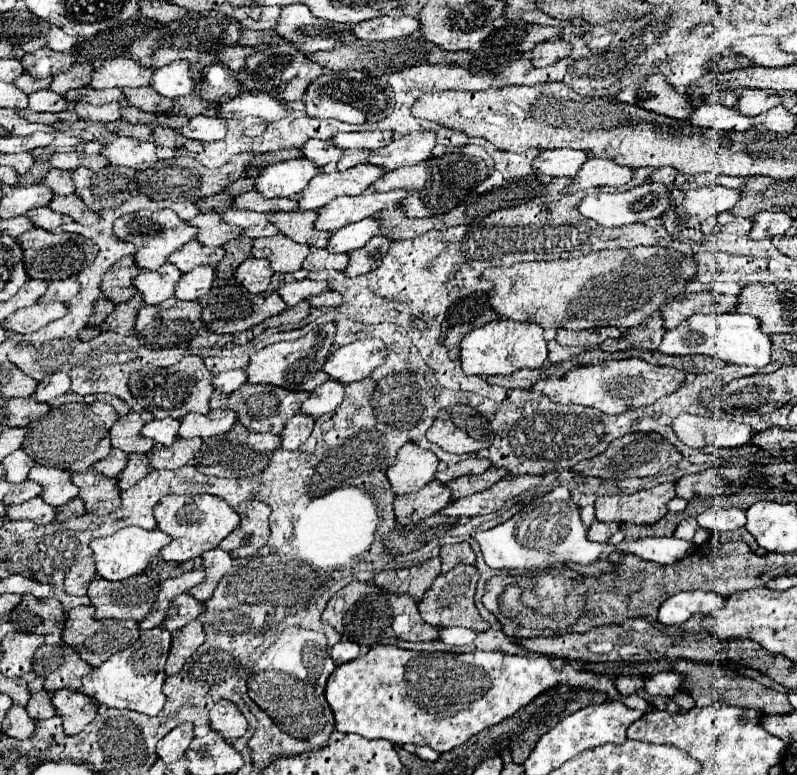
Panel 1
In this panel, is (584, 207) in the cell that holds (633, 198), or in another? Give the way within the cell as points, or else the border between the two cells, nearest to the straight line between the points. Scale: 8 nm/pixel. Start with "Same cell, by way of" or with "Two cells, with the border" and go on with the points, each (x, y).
Same cell, by way of (608, 207)

